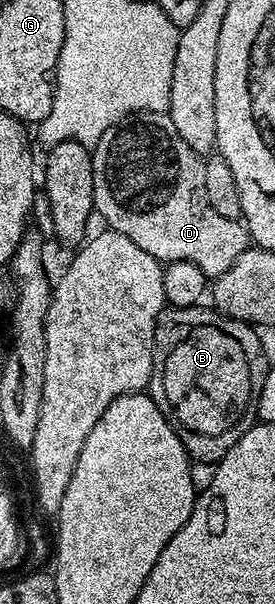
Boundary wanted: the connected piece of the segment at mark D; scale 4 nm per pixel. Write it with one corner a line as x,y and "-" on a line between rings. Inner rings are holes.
143,111
132,117
126,118
124,121
118,121
114,127
109,127
107,133
103,133
103,137
99,137
99,141
92,148
93,156
93,180
95,181
95,193
93,194
93,209
99,216
106,228
111,231
118,231
127,237
131,237
131,241
135,241
135,245
139,245
139,249
144,249
146,253
151,253
151,257
155,257
162,265
174,263
175,261
191,261
195,265
199,265
199,269
203,269
203,273
209,280
217,279
223,273
227,273
227,269
231,269
231,265
235,265
239,255
251,246
249,231
245,228
244,222
236,219
228,219
227,217
219,217
219,213
215,213
215,209
211,209
211,205
207,201
207,185
203,178
205,172
205,164
202,156
197,155
191,145
187,145
187,141
183,141
183,137
179,137
179,129
175,129
175,121
171,121
168,113
163,111

